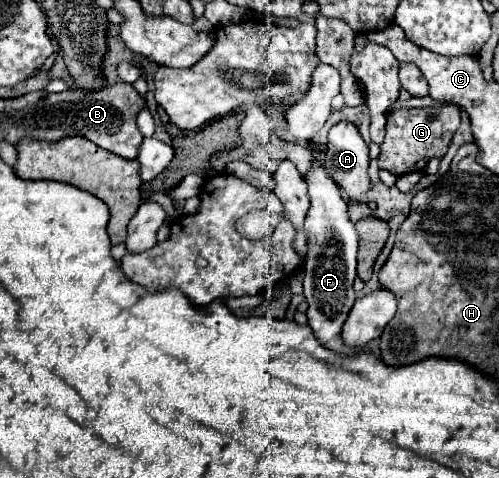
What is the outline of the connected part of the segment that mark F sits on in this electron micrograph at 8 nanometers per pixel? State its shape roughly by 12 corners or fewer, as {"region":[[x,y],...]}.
{"region":[[313,156],[307,318],[325,344],[355,302],[357,228]]}

